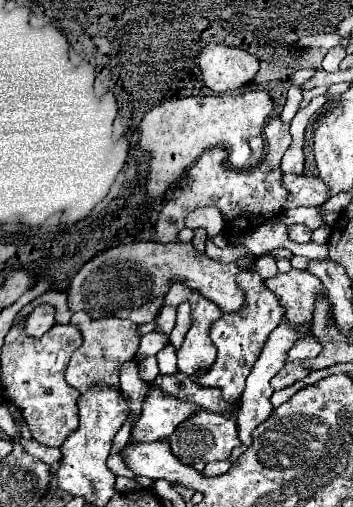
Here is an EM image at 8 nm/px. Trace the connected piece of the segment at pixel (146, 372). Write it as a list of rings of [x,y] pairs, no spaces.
[[[156,356],[144,358],[140,360],[140,378],[142,380],[152,380],[158,374],[158,366],[156,366]]]

